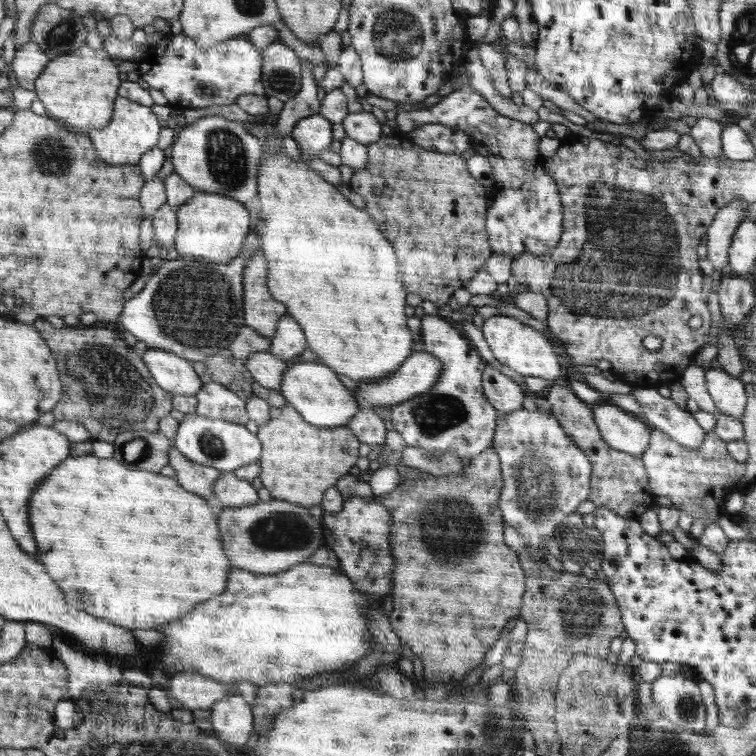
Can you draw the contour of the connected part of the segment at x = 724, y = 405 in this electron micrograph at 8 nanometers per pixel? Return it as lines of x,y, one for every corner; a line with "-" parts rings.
721,369
709,371
708,389
717,403
717,413
734,416
742,420
746,408
746,388
739,378

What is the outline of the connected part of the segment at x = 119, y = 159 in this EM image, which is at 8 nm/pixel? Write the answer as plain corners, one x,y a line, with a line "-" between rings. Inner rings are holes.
122,96
117,100
117,110
110,126
93,128
88,136
97,145
100,156
113,165
138,165
147,152
158,146
162,132
162,120
158,118
151,106
144,106
130,98

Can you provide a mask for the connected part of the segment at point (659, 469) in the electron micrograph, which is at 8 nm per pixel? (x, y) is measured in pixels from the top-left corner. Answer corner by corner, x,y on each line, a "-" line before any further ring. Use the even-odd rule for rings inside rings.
654,429
649,448
641,455
648,469
649,487
658,496
667,496
678,511
690,514
692,518
715,522
726,514
726,501
732,493
732,486
746,475
748,466
733,459
722,440
714,430
704,435
702,445
691,449
674,440
669,433

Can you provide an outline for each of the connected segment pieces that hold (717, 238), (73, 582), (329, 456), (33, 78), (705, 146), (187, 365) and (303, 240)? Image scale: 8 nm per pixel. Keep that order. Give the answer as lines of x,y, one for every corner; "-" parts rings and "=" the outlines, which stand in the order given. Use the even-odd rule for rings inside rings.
742,198
734,199
733,202
722,207
718,211
717,218
706,236
708,242
707,259
714,265
714,270
719,275
722,268
729,265
729,249
732,238
738,226
745,220
750,203
=
88,454
70,457
61,466
62,468
58,468
58,472
54,472
54,476
50,476
50,480
44,480
44,484
37,490
38,494
34,492
32,522
34,522
34,532
36,532
38,544
40,544
38,554
42,554
42,560
46,562
48,572
54,576
54,580
58,580
58,584
62,584
64,592
68,594
70,604
74,604
98,618
106,618
106,620
112,620
114,624
122,624
126,628
152,630
162,624
168,624
172,620
184,618
196,604
206,602
212,596
218,596
226,590
232,566
222,550
220,532
218,532
218,514
212,510
212,506
208,504
205,497
192,494
189,490
186,492
175,477
163,476
161,473
151,470
128,470
128,466
124,466
115,457
100,458
95,454
=
292,405
270,407
270,420
258,427
264,447
258,460
261,484
274,499
312,508
322,504
326,488
334,487
358,460
358,437
348,426
322,428
306,421
=
30,41
26,46
17,49
13,69
19,84
28,90
36,91
38,79
50,62
52,60
50,60
48,53
34,41
=
707,117
697,118
690,128
689,135
695,140
701,154
716,158
722,153
721,132
725,125
718,120
=
148,348
148,352
144,352
143,360
166,392
174,392
175,395
196,395
204,386
194,364
177,356
177,353
161,348
=
284,147
278,152
270,152
264,150
260,164
260,174
257,180
258,204
260,204
260,212
256,216
254,222
254,230
262,240
261,252
265,256
265,260
269,264
268,288
272,296
288,306
288,315
294,320
302,324
302,328
306,328
306,336
310,336
309,347
312,352
318,355
318,358
324,365
328,365
333,372
341,374
355,380
356,382
374,382
374,380
382,380
392,377
412,356
412,346
414,346
414,338
412,332
406,326
406,314
404,314
404,306
406,306
406,290
402,288
403,282
398,280
400,276
400,262
397,260
396,250
392,244
385,238
379,226
374,224
374,220
370,214
366,214
365,209
360,210
356,206
352,206
332,184
321,176
316,169
310,168
309,158
304,154
300,159
295,160
286,152

